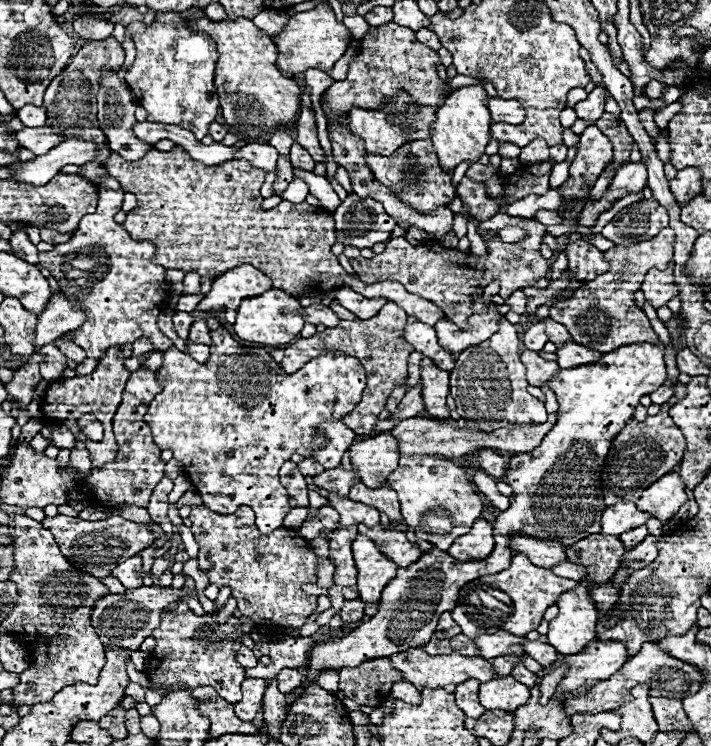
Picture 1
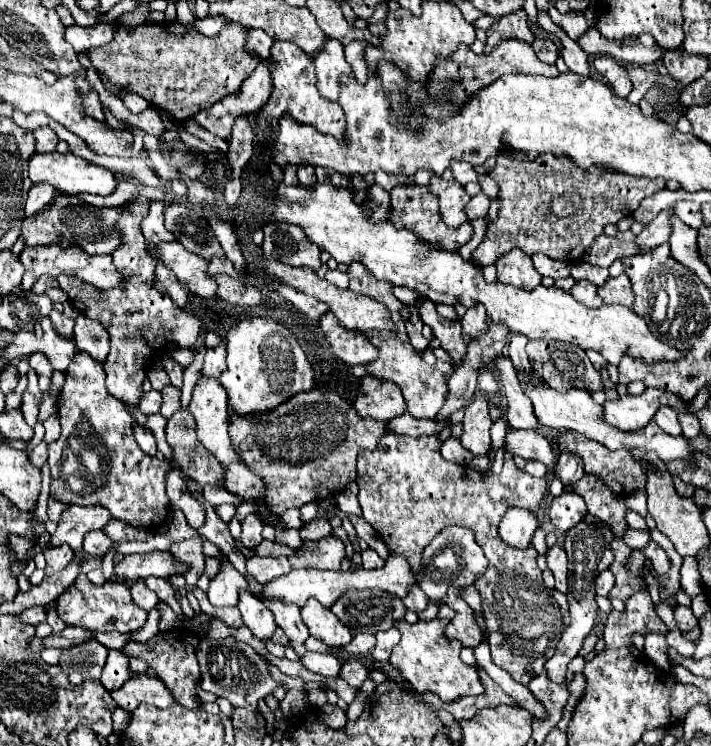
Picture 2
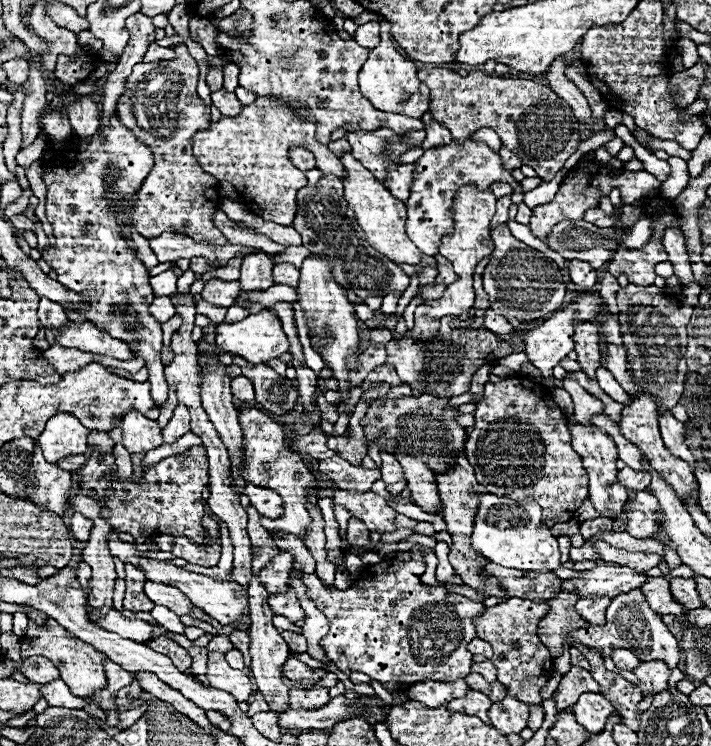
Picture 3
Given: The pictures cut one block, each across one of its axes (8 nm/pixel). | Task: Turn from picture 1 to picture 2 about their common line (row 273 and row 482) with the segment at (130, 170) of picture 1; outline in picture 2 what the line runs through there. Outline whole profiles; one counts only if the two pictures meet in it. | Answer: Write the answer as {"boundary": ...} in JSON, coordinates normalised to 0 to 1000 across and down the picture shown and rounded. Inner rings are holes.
{"boundary":[[[453,517],[422,525],[368,558],[329,558],[323,552],[329,603],[371,643],[374,678],[391,692],[408,681],[478,662],[487,651],[481,641],[492,633],[501,635],[504,606],[529,601],[540,582],[543,568],[532,571],[532,563],[506,560],[489,536]],[[250,550],[236,560],[233,590],[245,609],[245,625],[256,633],[259,643],[278,643],[278,649],[295,649],[295,638],[307,638],[304,649],[312,649],[318,630],[307,622],[304,611],[295,611],[273,579],[273,560],[264,550]]]}

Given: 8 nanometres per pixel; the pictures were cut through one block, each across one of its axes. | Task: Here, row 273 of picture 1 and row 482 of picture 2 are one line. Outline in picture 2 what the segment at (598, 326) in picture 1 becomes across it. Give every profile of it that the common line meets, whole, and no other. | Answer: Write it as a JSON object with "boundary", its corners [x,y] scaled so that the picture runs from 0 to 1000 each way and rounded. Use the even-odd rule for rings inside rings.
{"boundary":[[[793,579],[782,587],[782,592],[788,595],[790,603],[805,603],[810,609],[819,611],[821,617],[821,630],[827,635],[838,635],[852,651],[861,654],[864,662],[880,665],[892,657],[909,657],[909,633],[914,627],[914,622],[897,622],[897,617],[892,617],[892,611],[883,603],[855,603],[852,598],[841,595],[838,590],[830,590],[824,584],[813,584],[813,579]]]}

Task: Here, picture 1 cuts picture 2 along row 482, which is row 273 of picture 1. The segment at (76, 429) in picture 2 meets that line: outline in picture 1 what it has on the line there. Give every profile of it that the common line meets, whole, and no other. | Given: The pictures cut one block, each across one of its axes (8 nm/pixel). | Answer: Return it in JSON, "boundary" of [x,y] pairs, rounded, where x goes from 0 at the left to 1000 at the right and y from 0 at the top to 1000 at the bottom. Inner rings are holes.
{"boundary":[[[141,255],[135,287],[118,290],[113,298],[113,303],[127,306],[118,308],[121,314],[115,314],[115,308],[110,314],[110,319],[121,319],[121,327],[118,322],[110,327],[101,319],[93,324],[93,330],[82,330],[70,338],[70,351],[59,351],[70,357],[70,365],[82,375],[87,391],[121,410],[121,432],[104,442],[104,461],[118,466],[124,480],[141,480],[149,475],[149,466],[174,464],[197,453],[211,453],[217,469],[233,472],[233,466],[242,464],[242,456],[219,437],[219,426],[228,418],[228,405],[239,389],[236,378],[231,375],[233,359],[214,351],[214,324],[186,322],[172,300],[160,298],[160,287],[172,279],[172,265],[172,255]],[[110,332],[115,340],[98,351],[103,359],[87,359],[87,346],[96,343],[96,338],[110,338]]]}

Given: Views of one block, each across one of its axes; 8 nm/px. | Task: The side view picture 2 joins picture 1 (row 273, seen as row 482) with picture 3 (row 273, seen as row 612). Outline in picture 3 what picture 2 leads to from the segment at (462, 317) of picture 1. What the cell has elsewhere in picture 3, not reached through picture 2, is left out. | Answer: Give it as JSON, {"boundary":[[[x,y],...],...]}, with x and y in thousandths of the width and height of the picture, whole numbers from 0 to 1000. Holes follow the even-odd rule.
{"boundary":[[[712,300],[695,306],[692,322],[698,332],[678,370],[681,389],[689,397],[689,413],[695,418],[706,418],[706,424],[712,424],[726,437],[726,442],[734,442],[737,437],[790,413],[796,381],[790,378],[788,359],[779,349],[762,343],[762,338],[754,338],[751,332],[726,322]]]}

